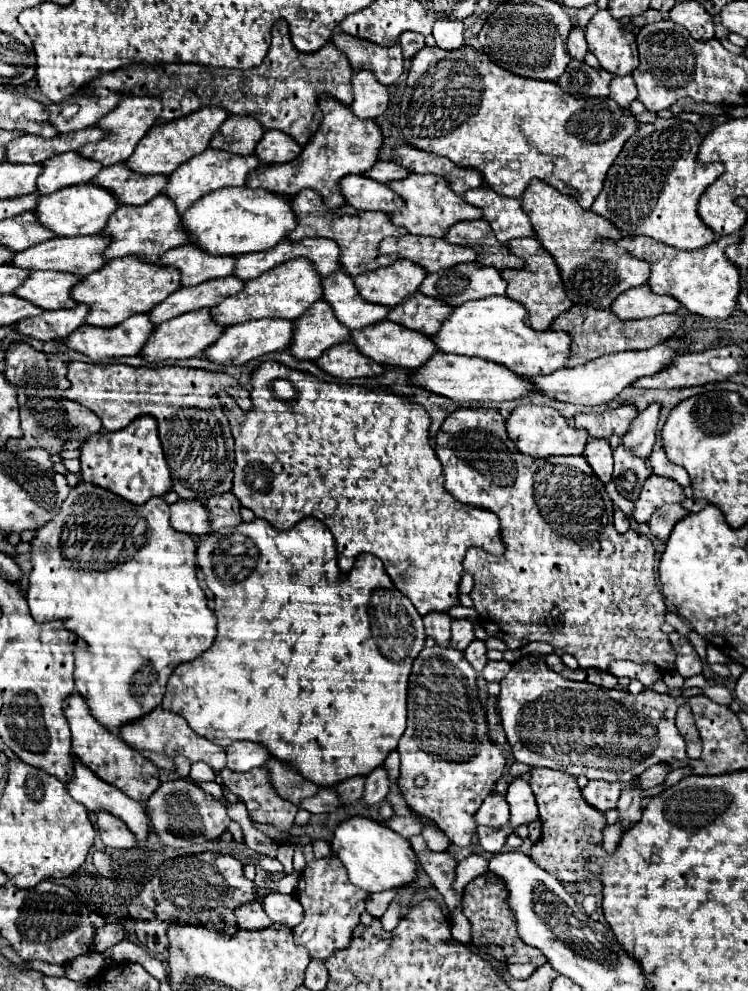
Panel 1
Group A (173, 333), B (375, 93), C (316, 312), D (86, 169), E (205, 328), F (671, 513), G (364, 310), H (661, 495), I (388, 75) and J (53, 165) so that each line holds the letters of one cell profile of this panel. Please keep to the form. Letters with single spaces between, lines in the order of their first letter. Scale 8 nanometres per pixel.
A E
B
C
D J
F
G
H
I

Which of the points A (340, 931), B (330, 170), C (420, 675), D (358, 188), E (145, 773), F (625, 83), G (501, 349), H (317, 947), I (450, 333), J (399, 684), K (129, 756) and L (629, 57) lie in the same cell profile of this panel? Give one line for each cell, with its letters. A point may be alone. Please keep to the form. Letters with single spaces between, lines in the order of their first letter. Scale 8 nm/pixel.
A H
B
C
D
E K
F
G I
J
L

